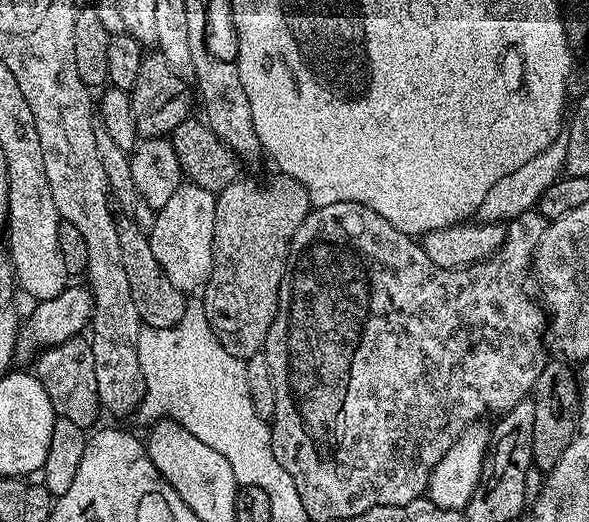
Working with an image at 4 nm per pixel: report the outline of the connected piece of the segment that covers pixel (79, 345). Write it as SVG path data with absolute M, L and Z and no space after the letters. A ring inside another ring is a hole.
M77 336L48 350L41 350L34 362L34 373L42 388L46 388L46 396L50 396L50 404L57 418L71 420L85 431L97 425L96 417L102 414L102 407L98 380L94 376L94 352L87 337Z

